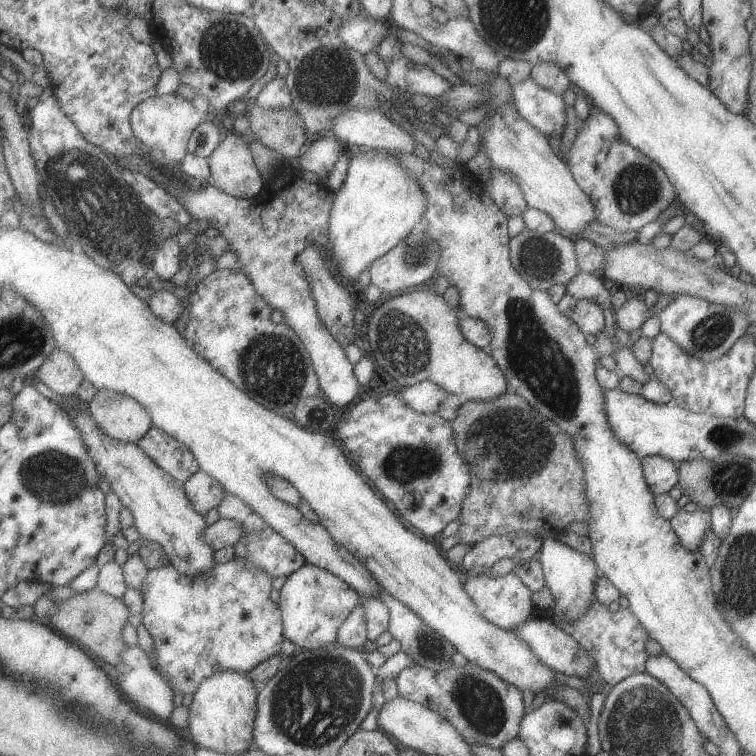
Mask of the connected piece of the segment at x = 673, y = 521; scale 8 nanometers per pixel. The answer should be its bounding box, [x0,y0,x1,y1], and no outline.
[668,508,711,552]

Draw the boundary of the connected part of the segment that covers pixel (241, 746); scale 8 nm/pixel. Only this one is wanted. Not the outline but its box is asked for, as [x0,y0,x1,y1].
[186,671,258,755]

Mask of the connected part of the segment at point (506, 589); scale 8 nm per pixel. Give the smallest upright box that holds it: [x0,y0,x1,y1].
[462,572,540,629]

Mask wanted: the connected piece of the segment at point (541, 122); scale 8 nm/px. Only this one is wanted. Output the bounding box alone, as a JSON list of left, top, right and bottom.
[510,76,566,137]

